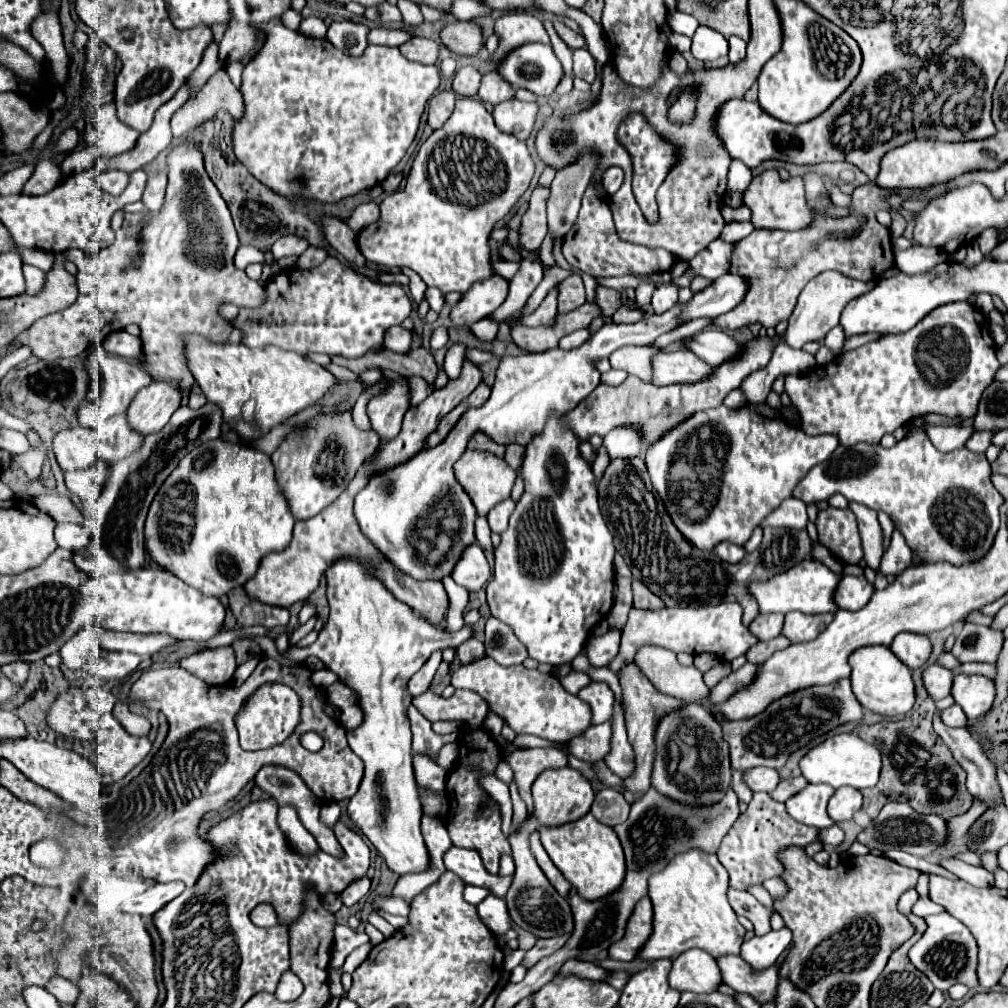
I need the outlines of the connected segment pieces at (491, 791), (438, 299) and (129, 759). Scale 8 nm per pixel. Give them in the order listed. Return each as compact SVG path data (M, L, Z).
M487 775L480 779L480 785L500 805L502 832L508 839L511 834L513 805L508 786L495 775Z
M428 287L428 289L426 289L426 299L428 299L428 303L430 303L430 309L436 311L436 313L440 313L440 309L442 309L442 305L444 305L444 295L442 295L438 289Z
M104 715L96 733L100 783L114 783L122 779L134 765L138 765L152 743L146 737L134 737L112 717Z

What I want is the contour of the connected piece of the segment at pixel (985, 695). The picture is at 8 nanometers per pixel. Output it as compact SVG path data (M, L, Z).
M956 675L952 687L954 701L964 709L970 723L984 717L996 699L996 685L982 675Z

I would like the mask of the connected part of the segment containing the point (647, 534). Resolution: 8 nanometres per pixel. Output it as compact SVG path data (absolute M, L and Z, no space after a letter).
M642 457L612 459L598 481L598 497L602 517L614 535L616 551L622 553L632 575L658 595L666 607L698 607L706 603L716 605L724 601L738 601L744 609L742 621L746 625L758 617L758 601L748 591L750 581L736 577L736 571L740 571L746 561L730 565L720 561L714 551L696 549L690 541L686 541L664 509L664 501L658 491L654 491Z

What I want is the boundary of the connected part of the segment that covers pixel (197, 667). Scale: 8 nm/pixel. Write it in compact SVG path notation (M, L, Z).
M216 647L182 659L180 667L210 685L224 685L232 681L238 665L232 647Z

